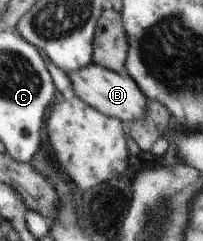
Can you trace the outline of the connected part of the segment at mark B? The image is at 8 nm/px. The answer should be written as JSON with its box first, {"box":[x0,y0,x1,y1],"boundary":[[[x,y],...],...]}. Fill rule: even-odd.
{"box":[66,63,146,123],"boundary":[[[91,63],[84,65],[83,68],[66,73],[66,76],[70,79],[74,95],[102,114],[109,117],[118,117],[119,120],[129,123],[141,118],[145,113],[146,97],[141,93],[136,82],[127,74],[120,75],[113,70]]]}

